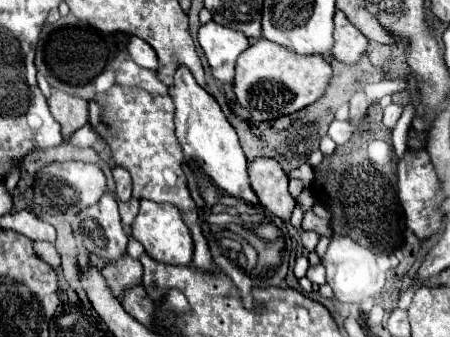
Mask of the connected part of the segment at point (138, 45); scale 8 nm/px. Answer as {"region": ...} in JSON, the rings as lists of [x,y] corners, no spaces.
{"region":[[[131,36],[127,45],[127,51],[132,60],[142,66],[142,68],[150,68],[150,70],[156,70],[158,68],[158,60],[156,60],[156,52],[150,44],[146,44],[144,40],[136,36]]]}

